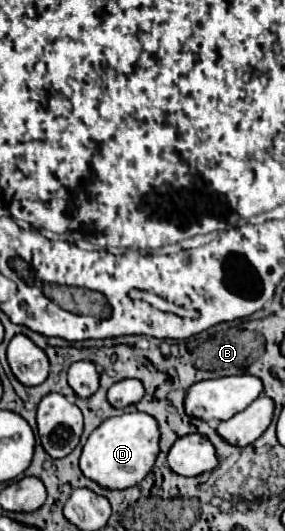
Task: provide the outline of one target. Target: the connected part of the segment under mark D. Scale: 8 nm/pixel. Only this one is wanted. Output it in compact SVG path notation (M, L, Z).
M131 412L131 414L107 418L87 438L81 452L79 468L83 476L97 482L101 488L127 490L131 486L137 486L151 472L159 452L157 440L159 440L157 422L149 414Z

